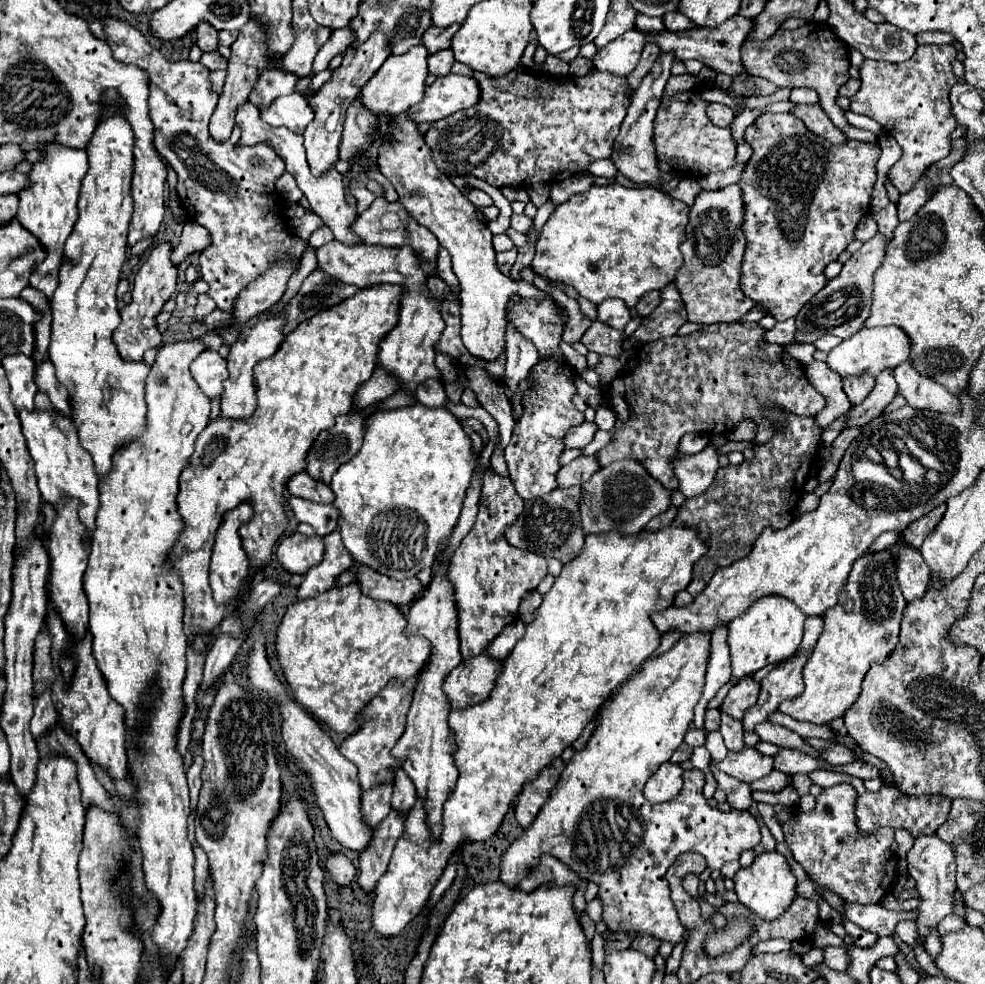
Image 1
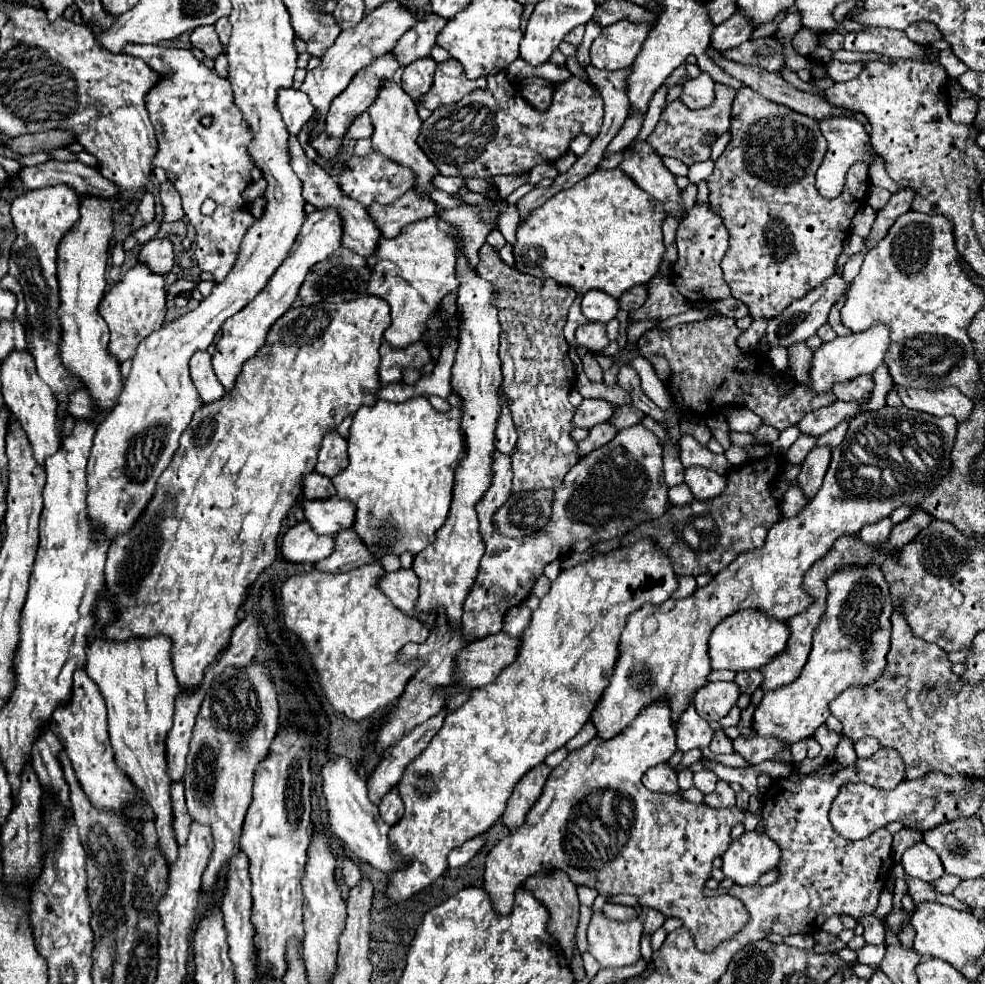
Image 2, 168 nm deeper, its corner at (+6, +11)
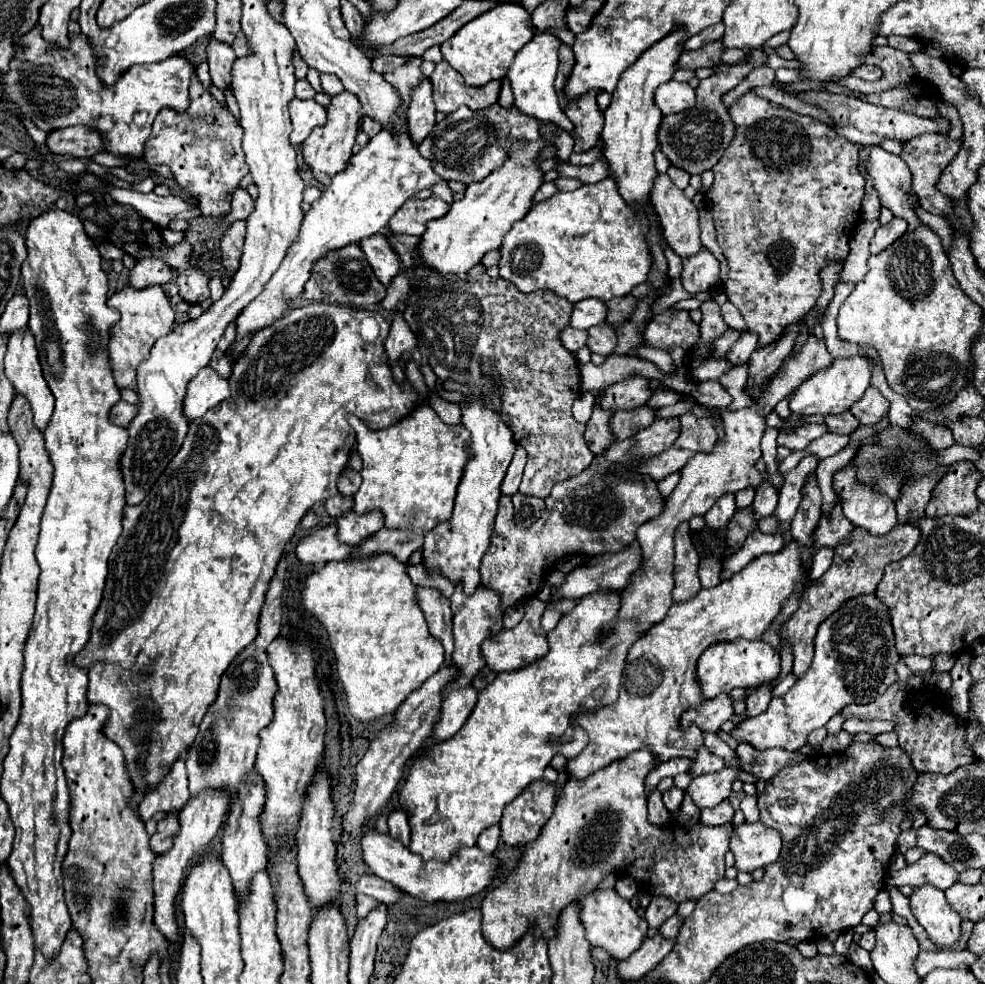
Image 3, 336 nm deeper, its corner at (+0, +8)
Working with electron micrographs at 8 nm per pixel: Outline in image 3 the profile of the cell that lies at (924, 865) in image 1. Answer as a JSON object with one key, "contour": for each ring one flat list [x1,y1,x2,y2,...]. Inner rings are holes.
{"contour":[[925,854,923,858,919,858,915,864,905,866,899,872,889,872,887,882,893,886,923,886,923,884,931,884,939,890,947,890,949,886,953,886,959,878,959,872,953,870,947,862,943,862,937,854]]}

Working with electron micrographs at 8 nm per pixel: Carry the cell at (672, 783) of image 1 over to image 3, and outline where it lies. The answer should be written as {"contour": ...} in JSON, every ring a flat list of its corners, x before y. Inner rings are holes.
{"contour":[[673,786,671,790,667,790,663,794,663,802,665,802,667,810,677,810,681,806,681,802,683,802,683,790,679,790,679,788]]}

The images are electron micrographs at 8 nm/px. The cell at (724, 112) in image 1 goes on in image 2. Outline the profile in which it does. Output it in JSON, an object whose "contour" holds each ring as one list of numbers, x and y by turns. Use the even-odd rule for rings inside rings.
{"contour":[[700,73,697,79,687,79,681,91,681,101,689,107,689,109,703,109,709,107,715,99,715,91,713,91,715,83,711,81,711,77,707,73]]}

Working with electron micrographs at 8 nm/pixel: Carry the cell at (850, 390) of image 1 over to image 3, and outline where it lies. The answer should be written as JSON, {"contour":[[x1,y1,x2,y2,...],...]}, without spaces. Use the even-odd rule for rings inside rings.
{"contour":[[869,386,865,390,865,396,861,396,857,404,853,404,851,412,855,418,859,418,861,424,873,426,889,412,889,402,883,398,883,394,875,386]]}

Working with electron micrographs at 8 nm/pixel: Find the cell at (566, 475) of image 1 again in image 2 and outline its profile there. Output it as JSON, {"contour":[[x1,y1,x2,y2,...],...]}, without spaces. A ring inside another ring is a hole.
{"contour":[[609,421,591,427,589,437,579,443,579,453,581,453,581,457,587,455,587,453,591,453,591,451,597,449,597,447,603,447,603,445,609,443,615,435,617,435,617,427,615,427,613,423,609,423]]}

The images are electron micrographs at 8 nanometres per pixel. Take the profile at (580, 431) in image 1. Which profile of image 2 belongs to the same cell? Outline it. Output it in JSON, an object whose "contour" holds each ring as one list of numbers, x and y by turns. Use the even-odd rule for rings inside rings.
{"contour":[[583,399,583,403,577,407,577,413,573,417,573,425,591,429,597,423,609,421,613,411,615,411,615,405,605,399]]}

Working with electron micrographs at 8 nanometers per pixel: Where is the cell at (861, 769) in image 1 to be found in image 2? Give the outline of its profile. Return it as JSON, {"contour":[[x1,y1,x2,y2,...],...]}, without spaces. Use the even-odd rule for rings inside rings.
{"contour":[[865,737,863,741,859,739,859,741,855,743,855,753,857,753,859,759,867,759,867,757,871,757,879,747,881,747,879,739,875,739,875,737]]}

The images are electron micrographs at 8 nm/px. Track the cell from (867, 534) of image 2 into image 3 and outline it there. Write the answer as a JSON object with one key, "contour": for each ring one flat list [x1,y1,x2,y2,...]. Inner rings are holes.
{"contour":[[851,464,833,474,833,488,841,498,845,516,849,516,855,526,865,528,873,536,885,536,897,524,895,502,859,484]]}

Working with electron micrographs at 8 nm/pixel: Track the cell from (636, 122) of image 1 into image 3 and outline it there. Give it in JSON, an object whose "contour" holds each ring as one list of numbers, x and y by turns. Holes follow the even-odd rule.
{"contour":[[657,174,653,180,651,204,661,218,667,244,681,256,691,256,701,248,699,214,695,204,685,198,683,190,673,184,669,174]]}

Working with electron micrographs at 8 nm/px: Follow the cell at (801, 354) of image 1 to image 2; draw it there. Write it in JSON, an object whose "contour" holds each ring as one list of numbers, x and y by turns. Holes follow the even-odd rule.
{"contour":[[805,341,801,343,795,343,793,347,789,347,789,369,795,373,795,379,799,383,805,383,807,377,807,369,809,369,809,361,811,361,811,355,813,351,807,347]]}

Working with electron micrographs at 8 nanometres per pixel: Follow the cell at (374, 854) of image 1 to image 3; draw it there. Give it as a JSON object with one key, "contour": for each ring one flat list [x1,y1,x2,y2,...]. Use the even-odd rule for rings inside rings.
{"contour":[[357,894,357,918,359,918,359,920,363,920,375,906,377,906,377,902,375,902,371,896]]}

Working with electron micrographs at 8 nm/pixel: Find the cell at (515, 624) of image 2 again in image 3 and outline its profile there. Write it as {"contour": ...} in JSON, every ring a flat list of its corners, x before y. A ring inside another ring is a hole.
{"contour":[[547,608,547,610,545,610,545,614,543,614,543,618,541,618,541,628,543,628,545,632,553,630,553,628,557,626,559,618,561,618,561,612,557,612,557,610,551,610,551,608]]}

